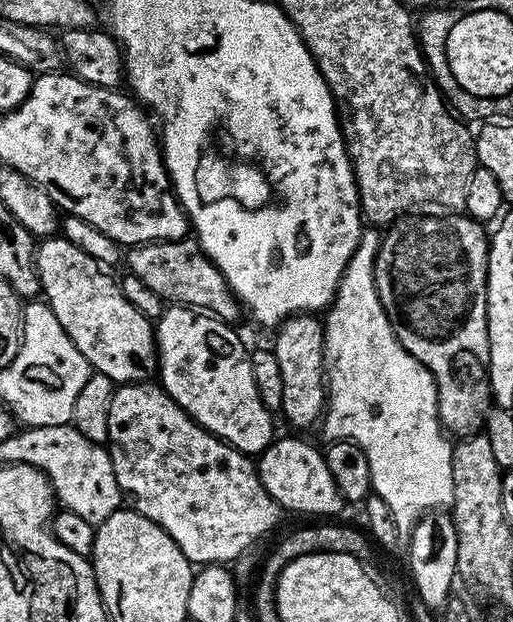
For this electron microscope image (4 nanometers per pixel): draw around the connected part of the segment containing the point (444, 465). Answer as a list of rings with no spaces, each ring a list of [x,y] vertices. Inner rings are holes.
[[[373,227],[366,228],[361,234],[361,242],[355,251],[355,255],[351,255],[351,259],[345,268],[345,274],[341,276],[341,283],[337,288],[337,296],[333,299],[333,304],[327,310],[327,316],[324,318],[325,327],[325,367],[327,370],[327,408],[323,414],[323,420],[320,422],[319,429],[329,436],[330,442],[337,441],[353,441],[366,453],[367,463],[370,465],[370,481],[372,484],[372,492],[380,496],[390,508],[391,515],[397,528],[401,531],[412,530],[413,526],[425,516],[440,510],[442,507],[449,507],[453,504],[453,445],[447,436],[446,430],[441,424],[441,418],[437,415],[437,383],[431,371],[427,371],[427,367],[423,363],[419,363],[419,359],[415,359],[415,355],[411,355],[403,347],[403,343],[399,343],[399,339],[395,335],[393,325],[389,321],[387,311],[383,307],[383,303],[379,297],[377,283],[375,281],[375,265],[377,263],[377,250],[381,247],[381,237],[378,230]]]

